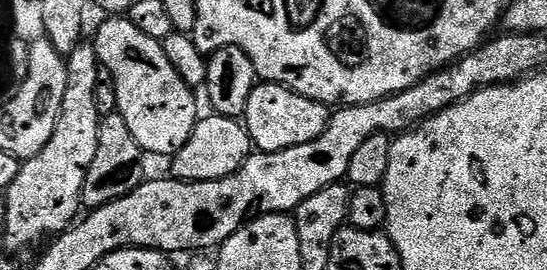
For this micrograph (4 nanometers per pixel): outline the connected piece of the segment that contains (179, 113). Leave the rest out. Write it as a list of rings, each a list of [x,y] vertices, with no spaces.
[[[127,17],[106,19],[109,20],[97,31],[95,46],[98,63],[107,68],[113,78],[117,94],[117,111],[123,117],[123,121],[127,121],[127,129],[131,129],[135,141],[139,141],[142,152],[149,154],[150,151],[153,155],[172,157],[179,149],[183,149],[183,145],[187,145],[199,118],[197,99],[193,96],[196,95],[194,88],[187,86],[183,77],[179,77],[171,61],[167,61],[165,48],[158,40],[147,37],[147,33],[141,32],[140,29],[135,29],[135,25],[131,25]]]

